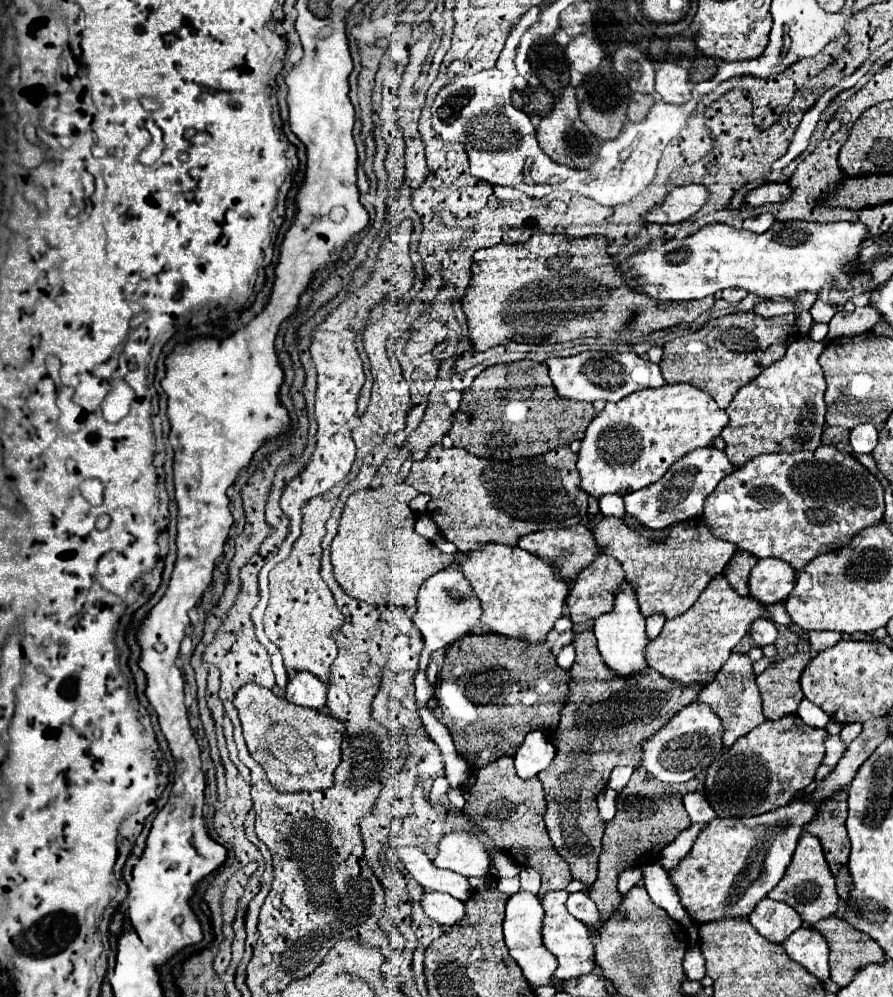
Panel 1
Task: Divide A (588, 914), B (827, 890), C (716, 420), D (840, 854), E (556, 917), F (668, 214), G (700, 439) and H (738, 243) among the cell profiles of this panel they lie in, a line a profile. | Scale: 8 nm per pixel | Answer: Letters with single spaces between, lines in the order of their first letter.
A
B
C G
D
E
F
H

